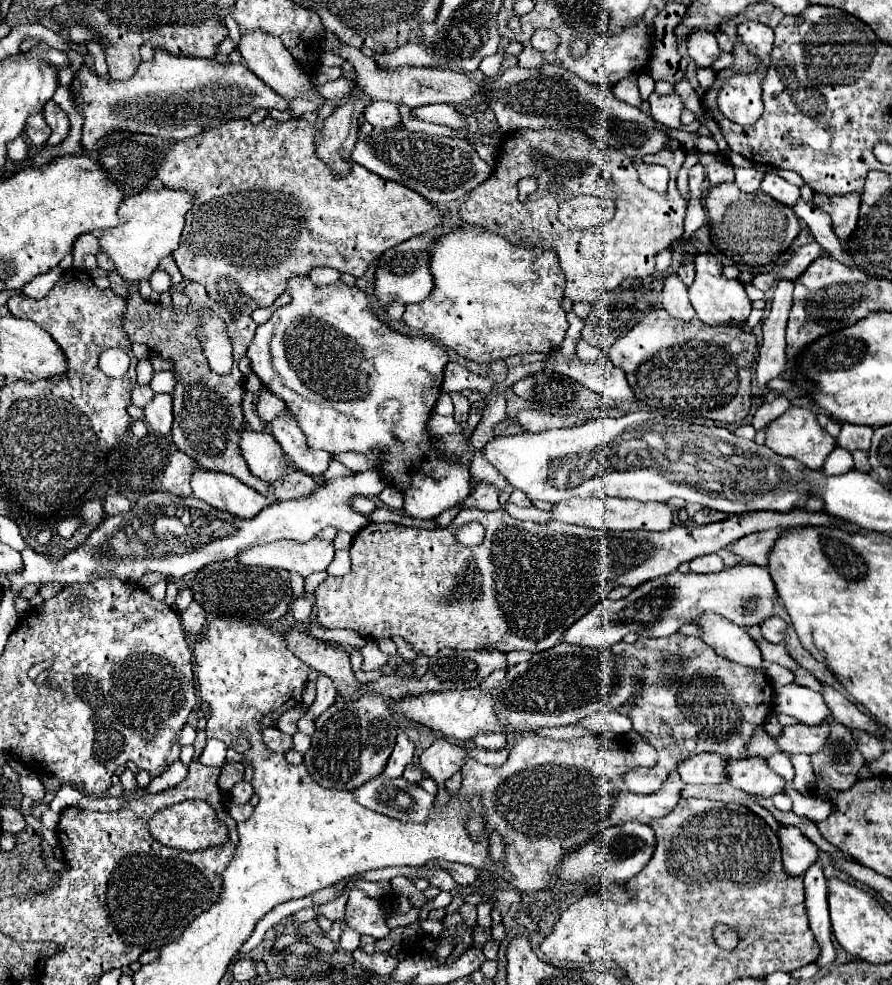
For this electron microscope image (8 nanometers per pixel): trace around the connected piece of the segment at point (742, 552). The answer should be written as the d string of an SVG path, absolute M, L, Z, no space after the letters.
M775 528L775 530L765 530L765 532L755 532L755 534L743 536L729 546L729 552L749 564L767 566L767 554L781 532L783 532L783 528Z

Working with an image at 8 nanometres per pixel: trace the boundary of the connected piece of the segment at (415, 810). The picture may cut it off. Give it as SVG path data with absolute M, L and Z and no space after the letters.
M375 776L363 786L355 788L355 800L379 814L397 818L401 822L425 822L435 796L421 786L405 782L405 778Z

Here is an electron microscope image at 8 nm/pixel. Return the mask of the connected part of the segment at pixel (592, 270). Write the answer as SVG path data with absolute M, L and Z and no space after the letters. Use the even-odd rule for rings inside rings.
M515 130L501 140L497 158L499 160L487 182L469 192L467 202L459 210L461 218L473 226L501 234L511 244L555 252L559 268L567 278L565 298L569 298L573 304L579 300L589 304L597 302L603 292L617 288L627 276L651 276L655 272L655 254L663 248L669 248L671 242L683 236L687 202L677 190L677 172L685 162L685 150L677 140L669 140L667 146L657 154L643 156L645 164L661 164L669 170L669 188L665 194L659 194L641 184L637 168L629 156L621 154L613 146L607 146L603 140L581 134L581 130ZM527 176L537 182L537 190L527 196L525 204L519 204L517 182ZM551 184L555 184L561 192L549 192ZM561 204L565 204L565 214L559 214Z

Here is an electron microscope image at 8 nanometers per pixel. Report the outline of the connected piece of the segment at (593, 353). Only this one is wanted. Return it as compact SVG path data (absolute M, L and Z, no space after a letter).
M579 338L577 344L575 344L575 352L577 352L577 356L581 360L599 360L603 350L599 350L599 346L591 346L589 342L585 342L583 338Z

